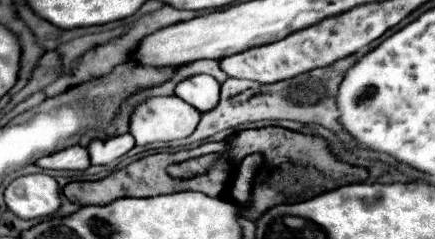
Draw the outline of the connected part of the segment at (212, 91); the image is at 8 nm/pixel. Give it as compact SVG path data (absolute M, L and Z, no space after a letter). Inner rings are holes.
M195 75L181 81L175 87L175 95L205 113L215 109L219 103L219 83L211 75Z

